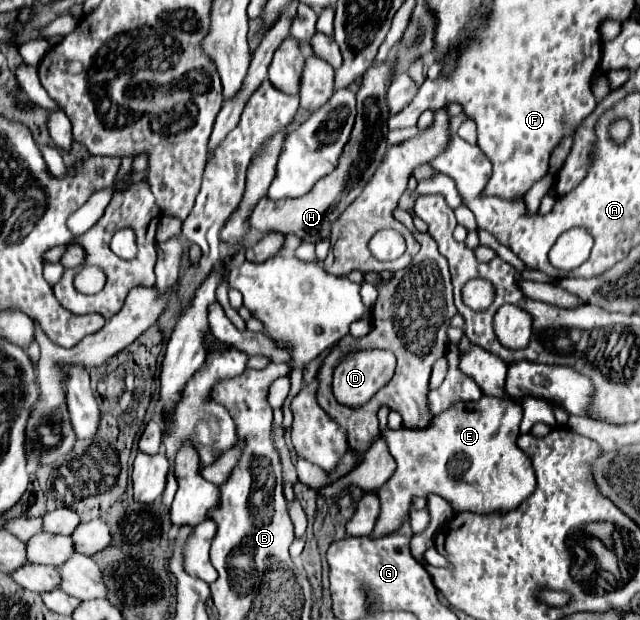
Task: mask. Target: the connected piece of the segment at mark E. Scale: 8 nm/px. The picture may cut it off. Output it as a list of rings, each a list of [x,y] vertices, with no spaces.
[[[482,395],[472,403],[456,403],[434,415],[424,429],[402,427],[392,431],[386,427],[389,413],[388,407],[380,409],[380,431],[398,467],[378,491],[380,515],[370,533],[372,539],[400,531],[408,521],[414,497],[440,493],[454,505],[454,511],[492,513],[518,507],[536,489],[532,463],[516,445],[522,421],[518,399]]]

